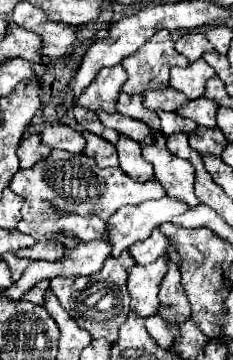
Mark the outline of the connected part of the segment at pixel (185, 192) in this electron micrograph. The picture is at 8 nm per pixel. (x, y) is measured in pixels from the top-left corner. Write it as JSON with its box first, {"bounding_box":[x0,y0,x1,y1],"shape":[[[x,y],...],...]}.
{"bounding_box":[140,129,200,207],"shape":[[[150,129],[150,137],[152,141],[148,145],[140,143],[140,149],[142,157],[154,167],[156,181],[166,187],[170,197],[196,207],[200,201],[194,195],[194,169],[190,161],[184,161],[170,153],[162,131],[158,133],[156,129]]]}

